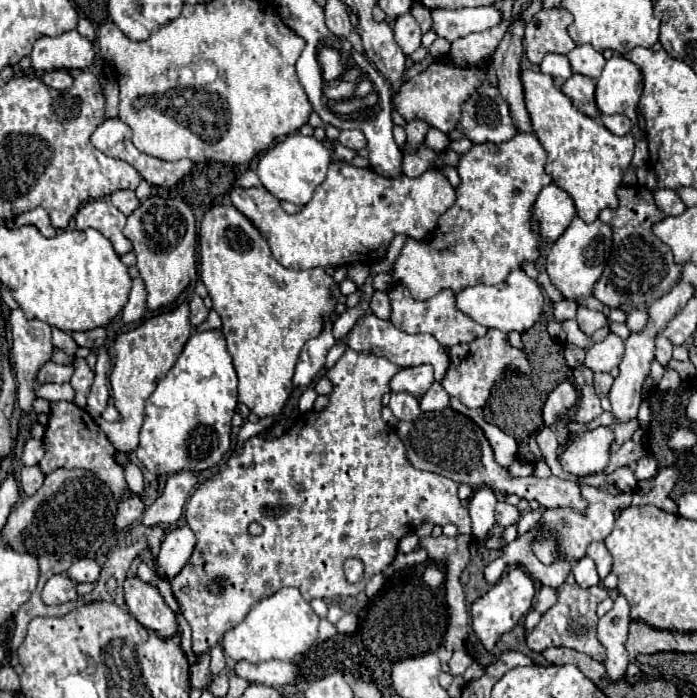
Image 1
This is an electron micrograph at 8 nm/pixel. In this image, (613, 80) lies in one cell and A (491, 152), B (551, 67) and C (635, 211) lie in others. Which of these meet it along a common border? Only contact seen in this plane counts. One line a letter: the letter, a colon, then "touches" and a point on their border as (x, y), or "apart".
A: apart
B: apart
C: apart

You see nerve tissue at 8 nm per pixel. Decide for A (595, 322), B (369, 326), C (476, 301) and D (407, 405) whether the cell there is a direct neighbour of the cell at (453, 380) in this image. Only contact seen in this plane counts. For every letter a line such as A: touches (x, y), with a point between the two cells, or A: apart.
A: apart
B: touches (448, 365)
C: touches (497, 329)
D: apart

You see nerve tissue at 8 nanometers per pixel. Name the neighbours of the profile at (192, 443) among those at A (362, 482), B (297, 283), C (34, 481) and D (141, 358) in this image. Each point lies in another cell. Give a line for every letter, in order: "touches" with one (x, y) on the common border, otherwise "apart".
A: touches (223, 460)
B: touches (231, 363)
C: apart
D: touches (160, 378)

